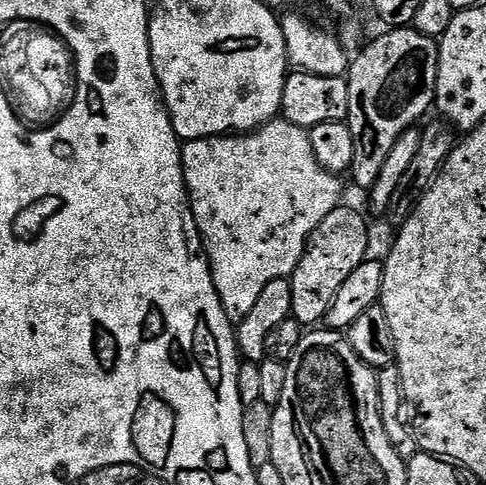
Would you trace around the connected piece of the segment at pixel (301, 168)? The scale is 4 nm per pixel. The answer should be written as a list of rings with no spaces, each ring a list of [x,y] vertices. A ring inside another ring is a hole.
[[[283,118],[269,120],[252,132],[186,140],[181,149],[181,165],[193,226],[196,235],[201,235],[203,255],[209,261],[219,302],[229,321],[239,322],[251,314],[267,282],[292,277],[309,235],[342,203],[341,184],[337,181],[340,179],[319,166],[308,131]]]

